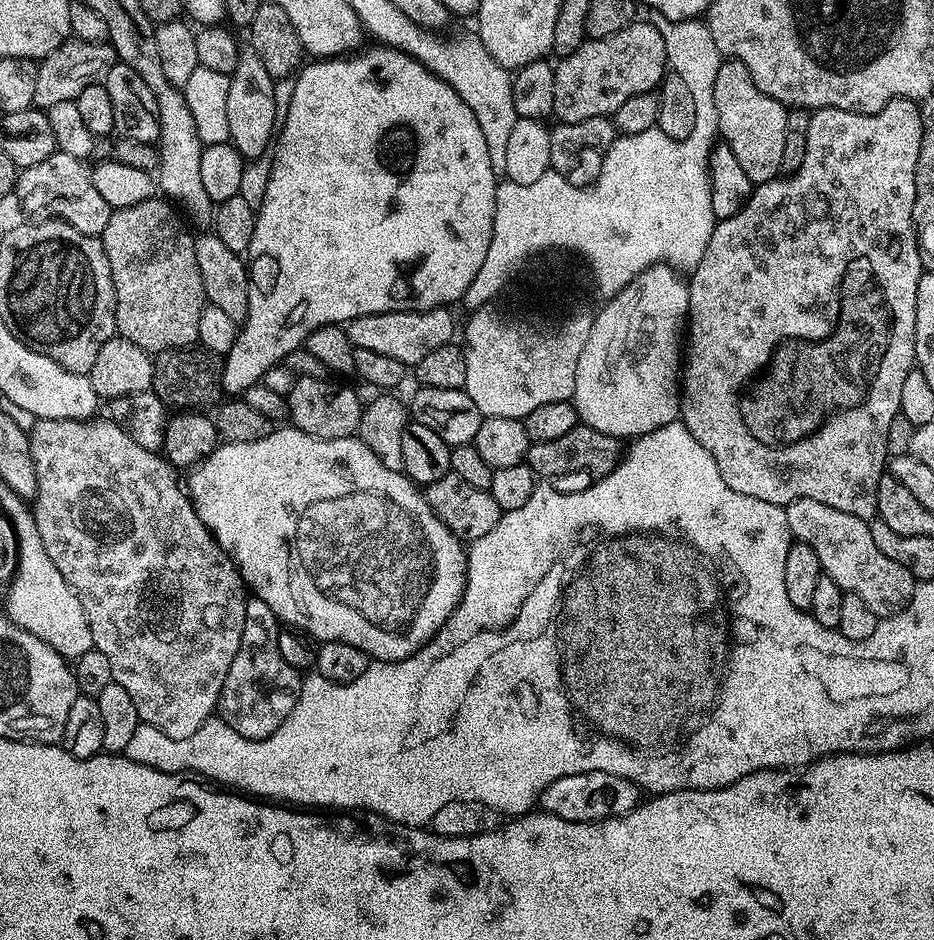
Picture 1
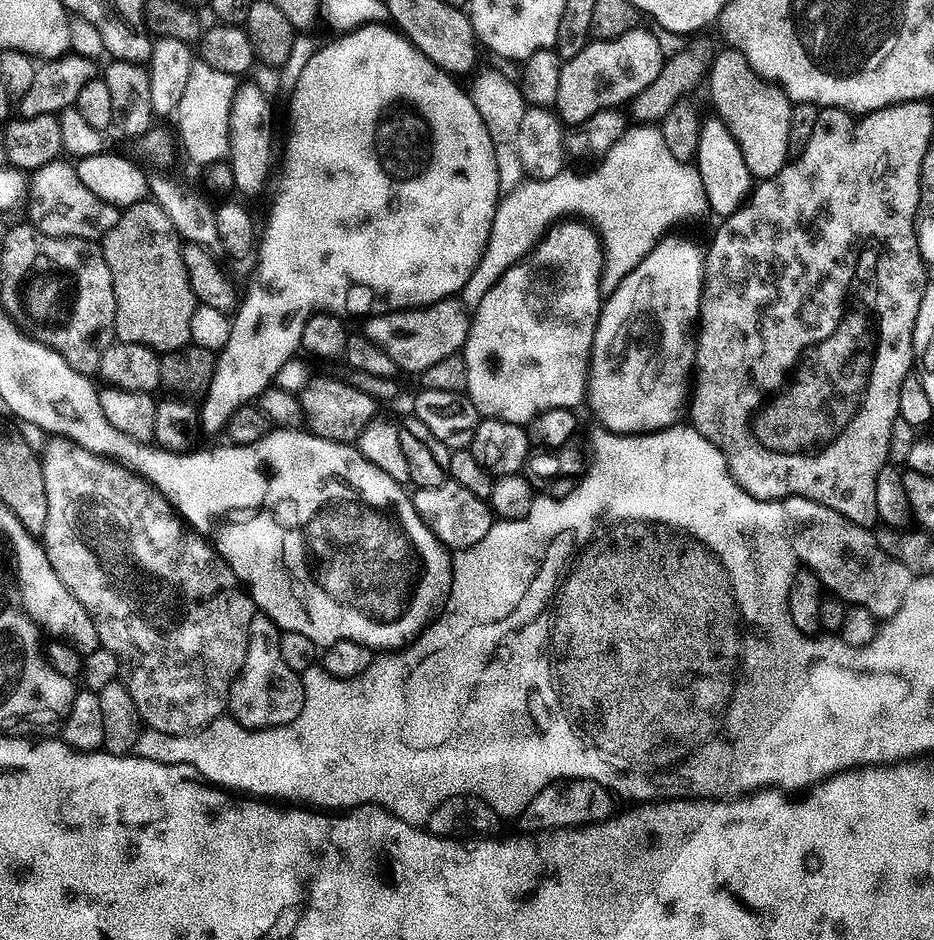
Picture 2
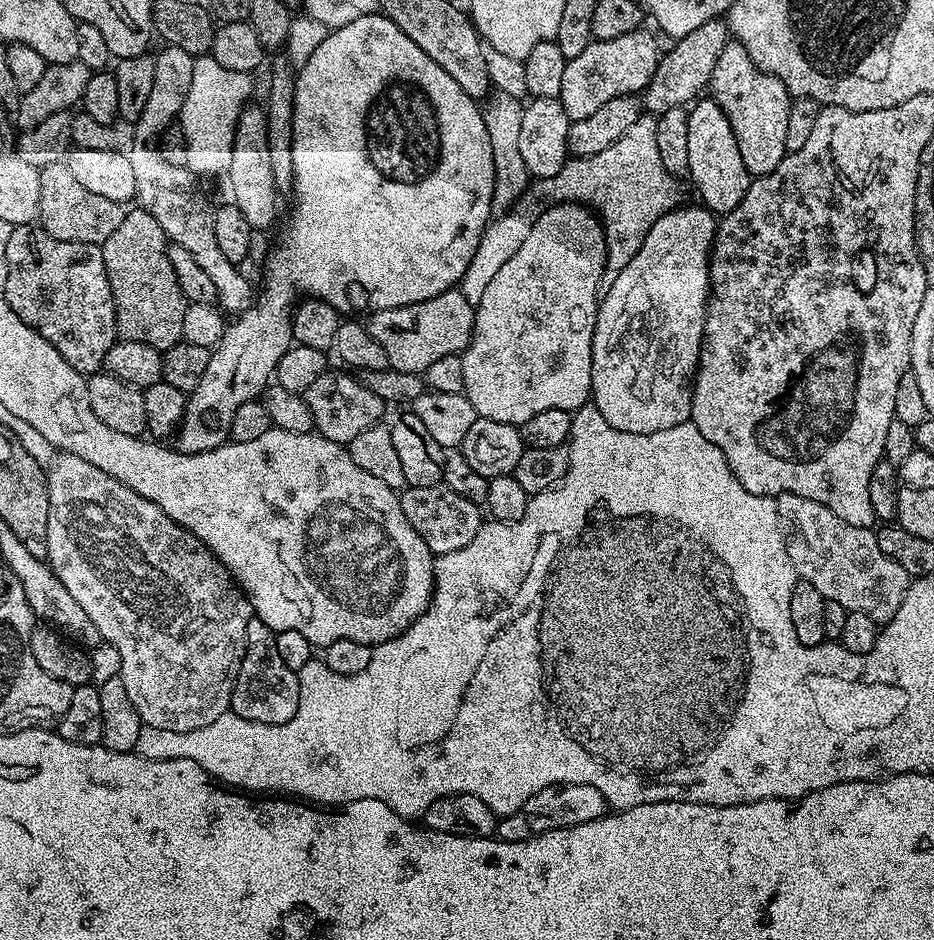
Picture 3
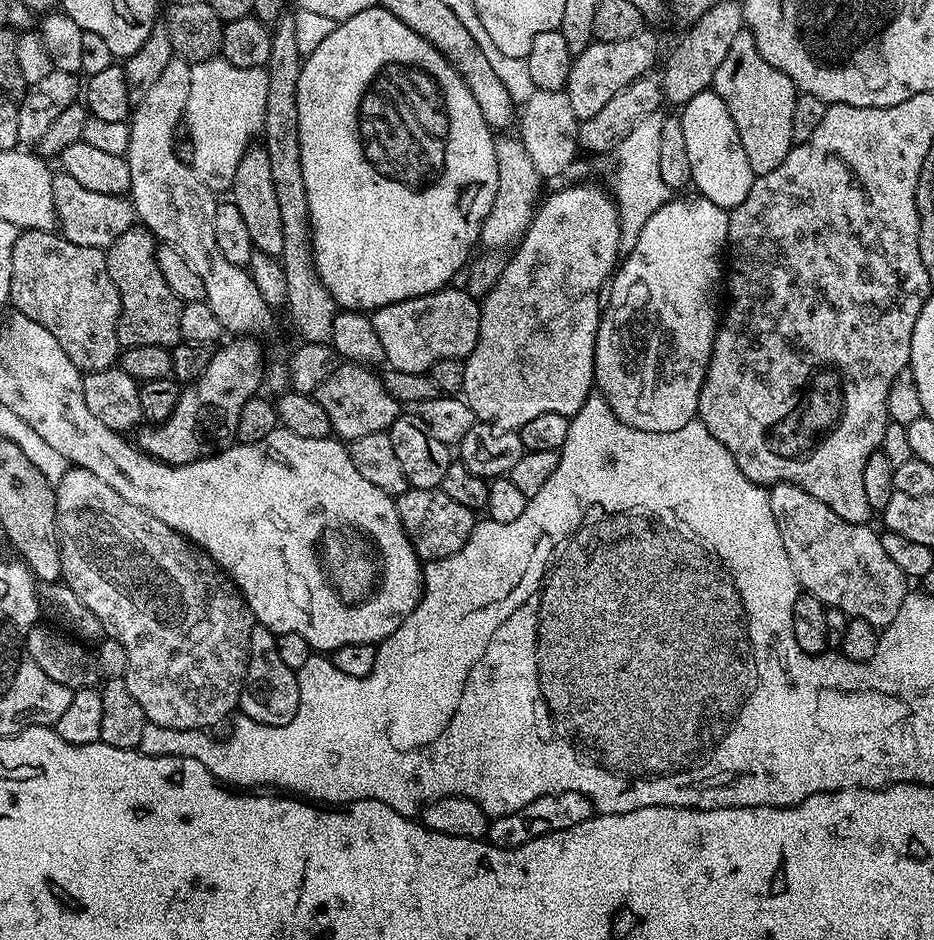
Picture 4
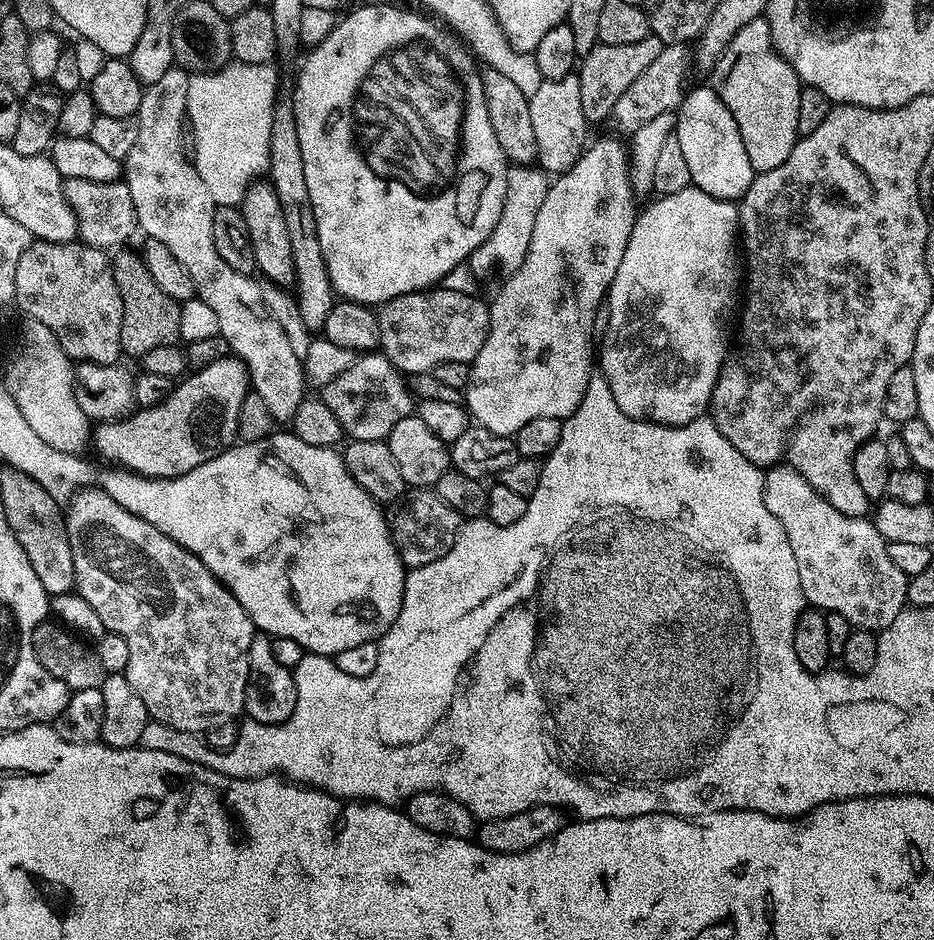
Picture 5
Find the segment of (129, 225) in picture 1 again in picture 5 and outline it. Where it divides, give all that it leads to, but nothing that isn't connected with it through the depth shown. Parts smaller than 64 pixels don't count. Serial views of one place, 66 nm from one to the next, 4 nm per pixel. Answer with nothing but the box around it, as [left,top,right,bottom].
[112,250,180,358]

